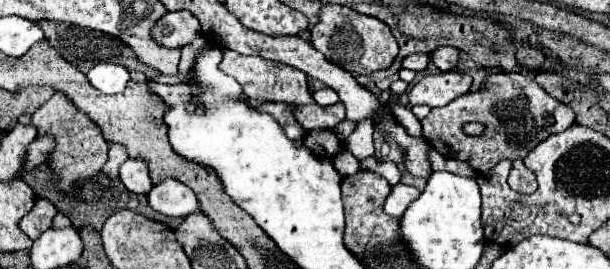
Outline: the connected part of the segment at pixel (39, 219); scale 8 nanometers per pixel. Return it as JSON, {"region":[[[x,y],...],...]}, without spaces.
{"region":[[[39,198],[37,202],[35,202],[35,206],[31,208],[31,212],[27,214],[27,216],[23,216],[23,220],[21,220],[21,230],[31,238],[31,240],[35,240],[35,238],[39,238],[45,230],[49,230],[51,228],[51,220],[53,220],[53,216],[57,214],[57,208],[49,202],[49,200],[43,200],[43,198]]]}

